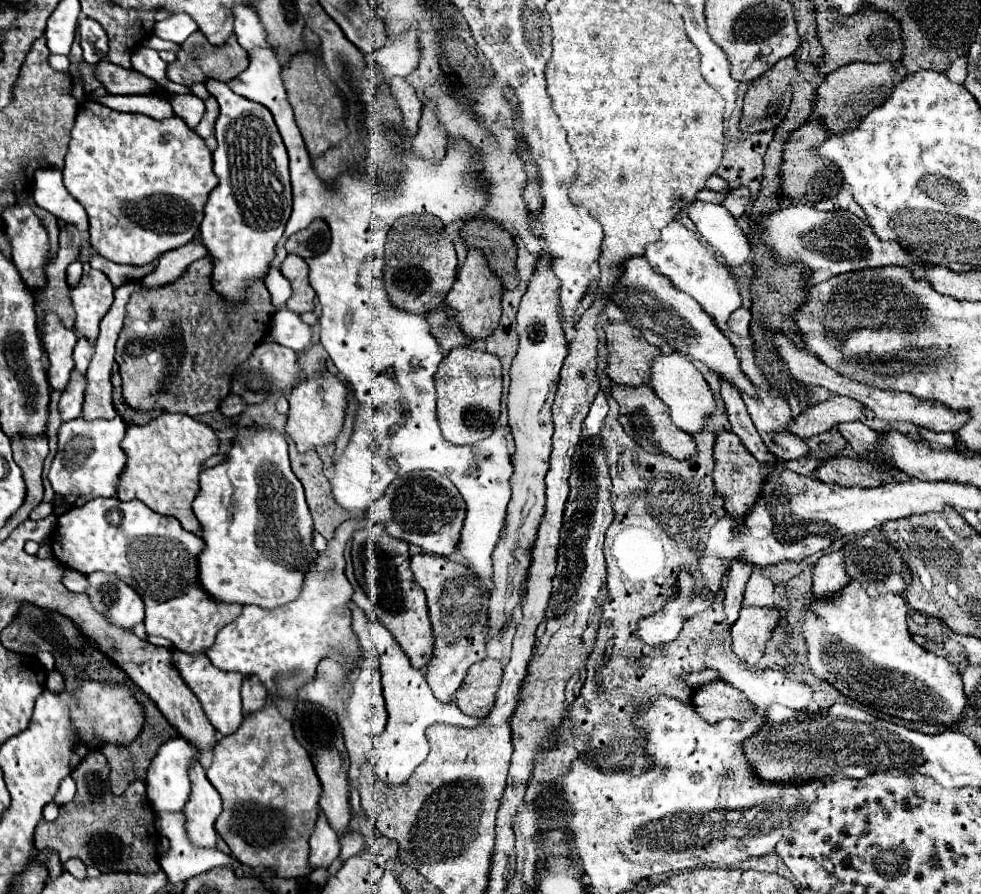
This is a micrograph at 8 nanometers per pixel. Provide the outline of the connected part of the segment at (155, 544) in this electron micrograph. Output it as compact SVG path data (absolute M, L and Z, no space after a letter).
M115 497L111 499L93 499L85 503L83 507L73 507L67 513L63 513L57 521L57 529L53 531L53 555L59 559L65 567L75 569L83 575L89 575L93 571L105 571L115 573L119 579L129 583L143 599L145 611L147 611L147 633L149 635L161 635L173 643L175 649L189 653L189 655L201 655L205 653L211 643L215 641L215 635L219 629L223 629L227 623L239 617L241 605L223 605L215 603L205 595L201 585L197 583L197 555L203 549L201 537L185 531L177 519L163 517L155 511L151 511L141 501L119 501Z

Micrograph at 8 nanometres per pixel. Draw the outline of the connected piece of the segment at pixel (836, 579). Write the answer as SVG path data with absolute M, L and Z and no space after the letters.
M833 551L823 555L815 567L813 567L813 593L817 597L827 597L833 591L841 591L849 581L849 575L845 571L845 553Z

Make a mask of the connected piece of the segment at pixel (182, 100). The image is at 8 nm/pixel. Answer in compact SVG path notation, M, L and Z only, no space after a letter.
M177 95L171 105L175 115L181 117L187 123L187 127L195 131L197 123L201 121L201 115L205 113L205 103L195 95Z

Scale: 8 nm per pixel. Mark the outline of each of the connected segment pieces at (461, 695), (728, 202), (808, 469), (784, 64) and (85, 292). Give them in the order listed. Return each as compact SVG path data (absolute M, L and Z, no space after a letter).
M483 659L469 667L469 673L463 685L455 691L453 697L457 707L469 717L487 717L489 709L495 703L497 689L503 679L503 665L497 659Z
M737 187L737 189L729 191L721 205L725 205L727 211L729 211L735 219L743 217L745 211L747 211L747 205L749 205L749 189L747 189L747 187Z
M805 457L793 459L793 461L781 461L781 467L787 467L787 469L791 469L791 471L799 473L799 475L809 475L809 473L813 473L819 465L821 465L821 461L805 459Z
M793 57L781 59L779 63L769 67L769 71L765 71L765 75L757 77L745 93L739 129L749 131L749 133L761 133L767 129L775 129L791 105L791 79L793 77L795 77L795 59Z
M91 269L87 275L81 277L79 285L71 289L71 303L73 303L73 309L77 313L75 329L93 343L97 339L97 335L99 335L99 321L109 311L109 307L113 303L113 285L109 283L109 279L101 271Z

